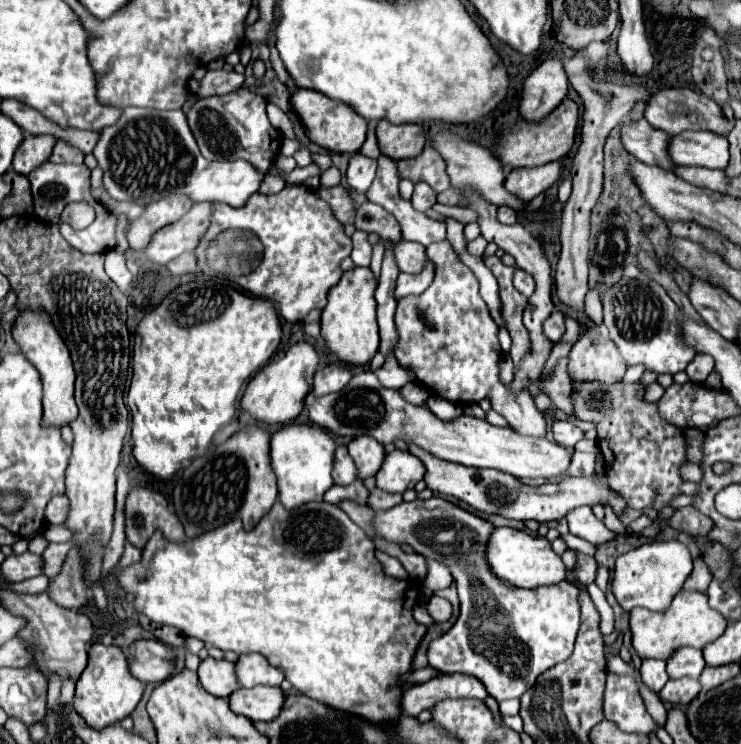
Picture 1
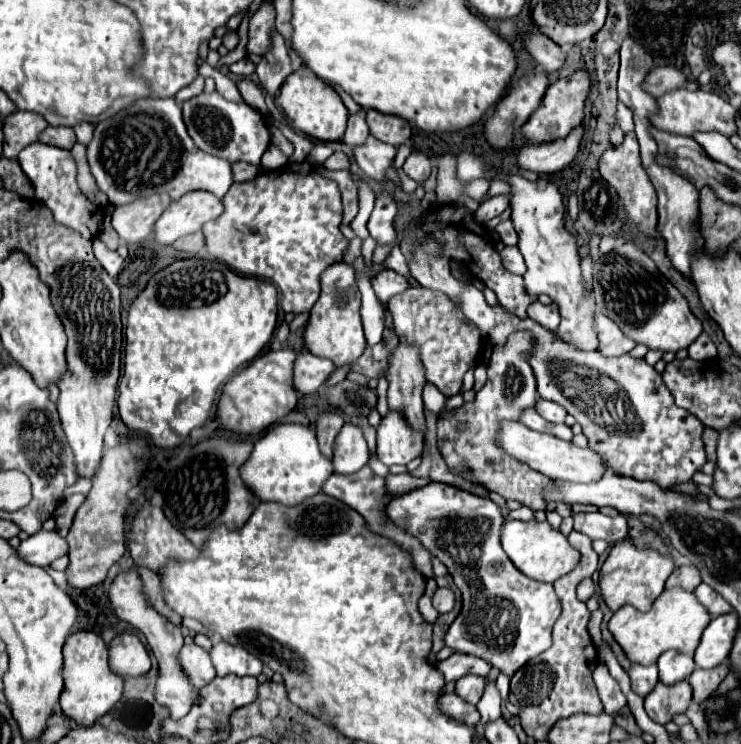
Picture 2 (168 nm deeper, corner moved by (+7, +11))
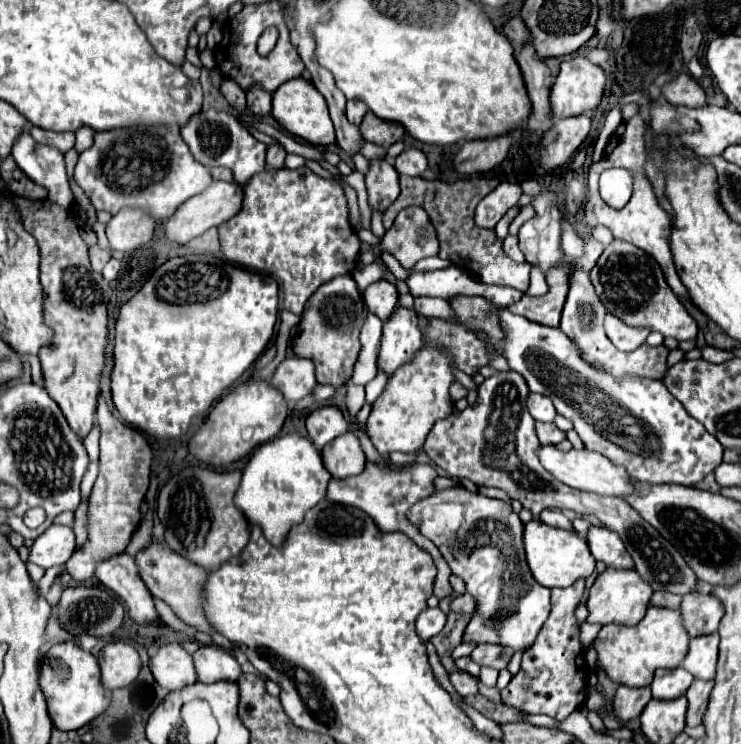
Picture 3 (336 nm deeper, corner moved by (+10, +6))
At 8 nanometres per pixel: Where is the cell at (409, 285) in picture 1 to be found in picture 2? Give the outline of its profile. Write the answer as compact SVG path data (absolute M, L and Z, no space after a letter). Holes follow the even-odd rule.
M384 269L382 273L372 277L372 287L374 287L376 297L386 305L386 301L390 301L394 295L406 291L410 285L408 285L408 279L402 277L400 273L396 273L392 269Z

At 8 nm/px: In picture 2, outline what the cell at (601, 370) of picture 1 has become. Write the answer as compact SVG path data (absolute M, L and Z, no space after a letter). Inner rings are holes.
M602 313L596 315L596 333L600 337L598 351L602 355L616 355L618 357L618 355L628 353L636 345L630 337L624 337L620 327L612 319L604 317Z

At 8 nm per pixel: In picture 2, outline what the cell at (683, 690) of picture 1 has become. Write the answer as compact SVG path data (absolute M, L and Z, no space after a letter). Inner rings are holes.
M680 681L672 687L658 683L654 691L644 699L644 709L648 717L660 725L672 721L674 715L684 713L692 701L692 689L688 681Z

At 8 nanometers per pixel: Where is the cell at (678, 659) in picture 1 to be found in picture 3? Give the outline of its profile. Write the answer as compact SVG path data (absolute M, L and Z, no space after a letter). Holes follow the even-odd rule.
M681 666L675 670L663 670L661 668L655 672L651 692L653 692L653 698L671 700L671 698L685 694L687 688L691 686L691 682L693 682L693 674L683 670Z

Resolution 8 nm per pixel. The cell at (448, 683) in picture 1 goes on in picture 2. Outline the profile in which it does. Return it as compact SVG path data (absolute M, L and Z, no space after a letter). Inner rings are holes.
M454 653L446 661L440 661L438 669L444 673L446 681L458 681L462 675L468 675L468 673L486 677L492 665L488 665L488 661L484 661L482 657L472 657L470 653Z

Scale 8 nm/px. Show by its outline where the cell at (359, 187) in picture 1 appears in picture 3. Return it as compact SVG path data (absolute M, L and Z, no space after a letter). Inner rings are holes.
M349 100L349 102L347 102L347 120L349 120L351 124L359 126L361 120L363 120L363 116L367 114L367 110L369 110L369 108L367 108L361 100Z

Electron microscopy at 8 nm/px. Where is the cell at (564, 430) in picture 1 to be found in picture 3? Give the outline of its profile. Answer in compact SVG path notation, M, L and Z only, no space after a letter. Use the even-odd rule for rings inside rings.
M529 394L529 412L537 422L553 422L557 416L557 410L549 398L543 398L541 394Z

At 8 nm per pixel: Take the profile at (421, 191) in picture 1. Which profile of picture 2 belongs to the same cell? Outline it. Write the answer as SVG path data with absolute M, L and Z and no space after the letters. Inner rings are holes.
M412 153L406 163L404 163L404 173L408 177L412 177L414 181L426 181L426 177L430 175L430 157L428 155L422 155L422 153Z

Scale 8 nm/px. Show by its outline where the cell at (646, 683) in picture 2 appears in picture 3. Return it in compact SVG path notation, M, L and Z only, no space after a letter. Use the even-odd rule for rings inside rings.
M619 686L615 700L613 700L613 714L623 718L623 720L637 718L649 700L651 700L651 688L649 686L641 686L641 688Z

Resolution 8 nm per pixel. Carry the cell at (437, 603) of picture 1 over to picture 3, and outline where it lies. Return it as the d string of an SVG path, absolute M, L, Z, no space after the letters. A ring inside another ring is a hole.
M461 594L461 596L455 596L453 600L451 600L451 612L473 612L473 606L475 606L475 602L473 602L473 598L469 598L469 594Z

